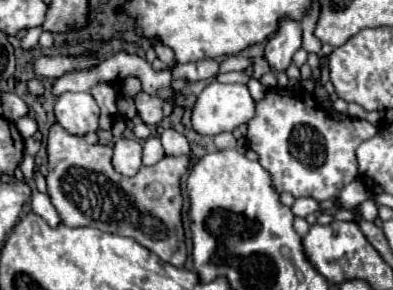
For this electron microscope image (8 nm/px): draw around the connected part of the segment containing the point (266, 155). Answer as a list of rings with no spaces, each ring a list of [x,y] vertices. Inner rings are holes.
[[[273,88],[267,90],[265,98],[255,102],[255,116],[247,124],[247,148],[259,156],[259,164],[269,170],[273,178],[275,190],[291,192],[295,198],[311,196],[319,202],[333,202],[345,184],[357,178],[357,158],[355,150],[359,144],[377,134],[377,126],[369,124],[361,118],[343,118],[335,120],[327,110],[319,106],[319,102],[303,88]]]

